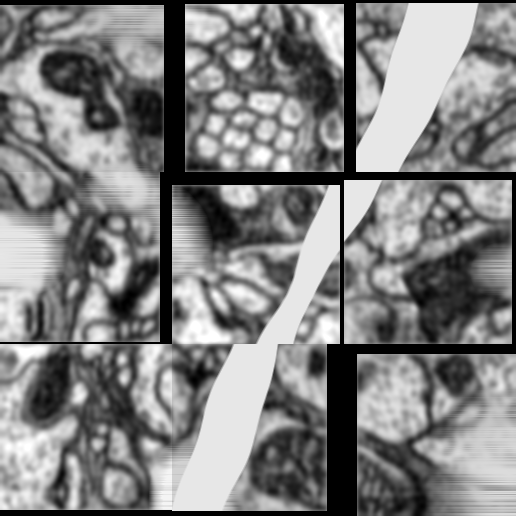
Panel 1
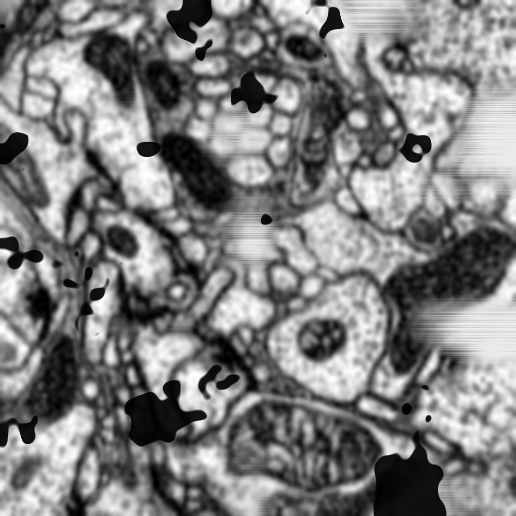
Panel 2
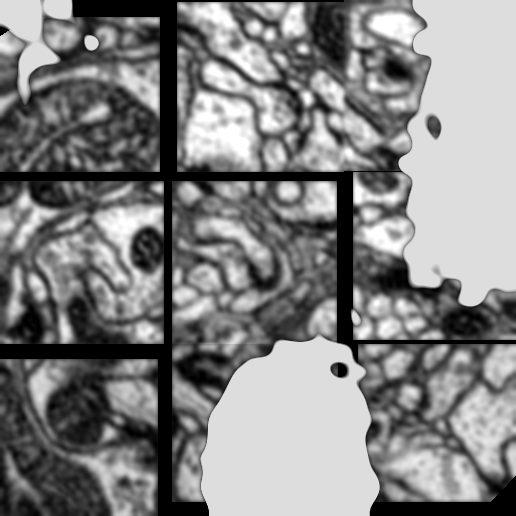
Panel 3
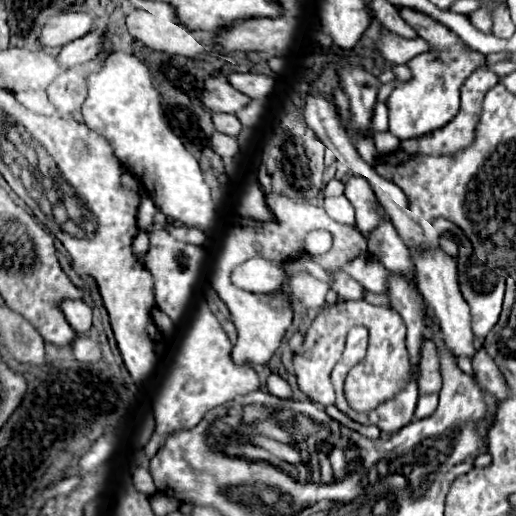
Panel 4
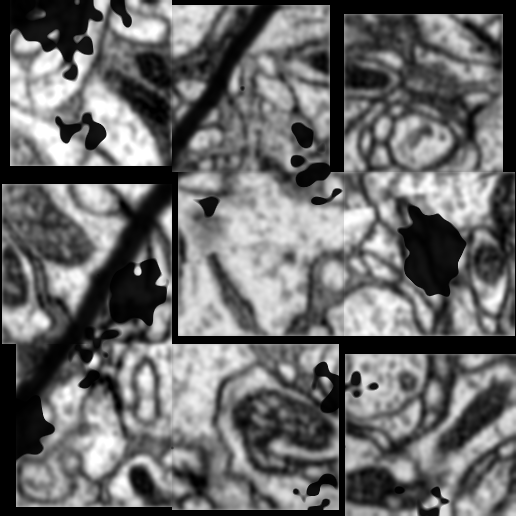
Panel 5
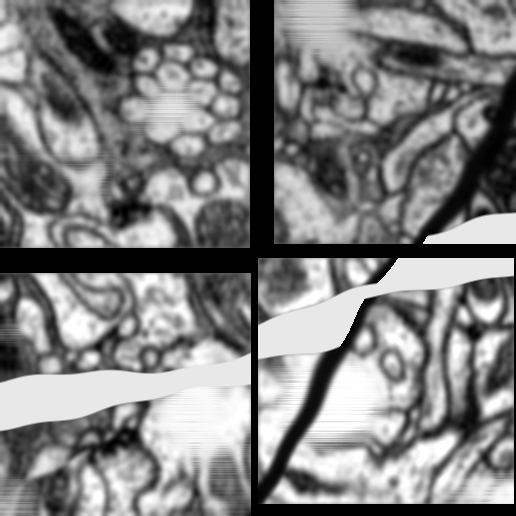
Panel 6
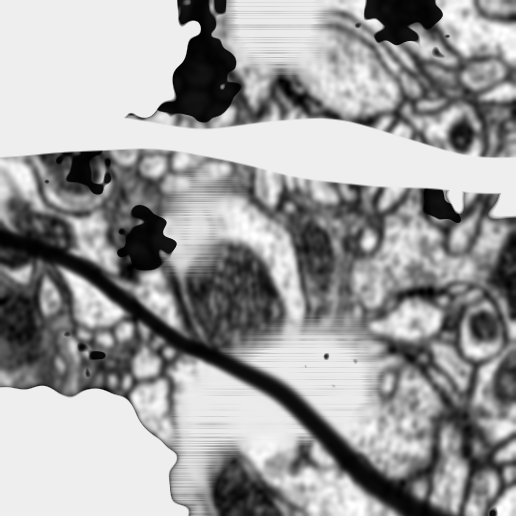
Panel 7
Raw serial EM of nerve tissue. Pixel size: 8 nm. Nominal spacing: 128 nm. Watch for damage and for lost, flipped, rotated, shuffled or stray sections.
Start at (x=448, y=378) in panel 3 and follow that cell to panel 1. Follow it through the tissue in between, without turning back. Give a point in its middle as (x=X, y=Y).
(x=142, y=60)

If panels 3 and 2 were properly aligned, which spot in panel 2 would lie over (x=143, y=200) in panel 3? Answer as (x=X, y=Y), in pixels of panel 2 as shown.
(x=293, y=378)

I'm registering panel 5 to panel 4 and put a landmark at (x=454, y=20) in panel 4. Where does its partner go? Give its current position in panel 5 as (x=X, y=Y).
(x=441, y=40)

